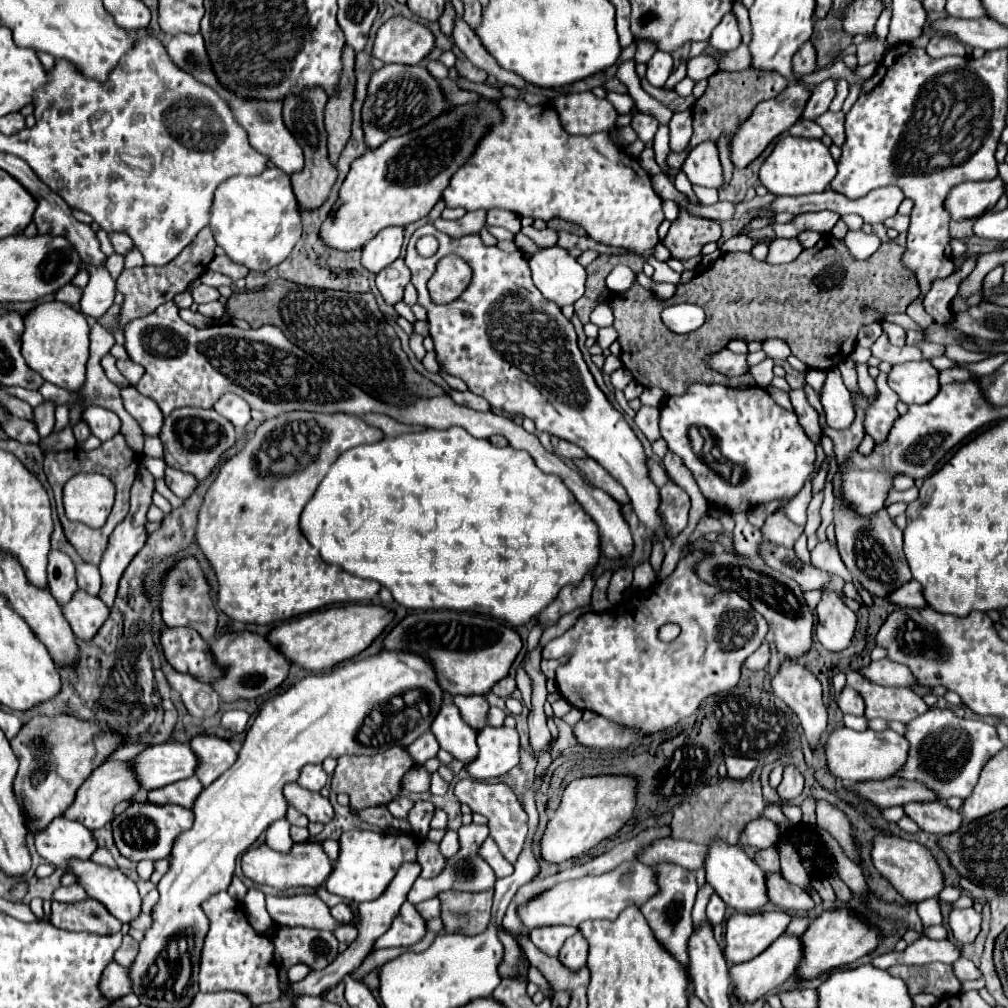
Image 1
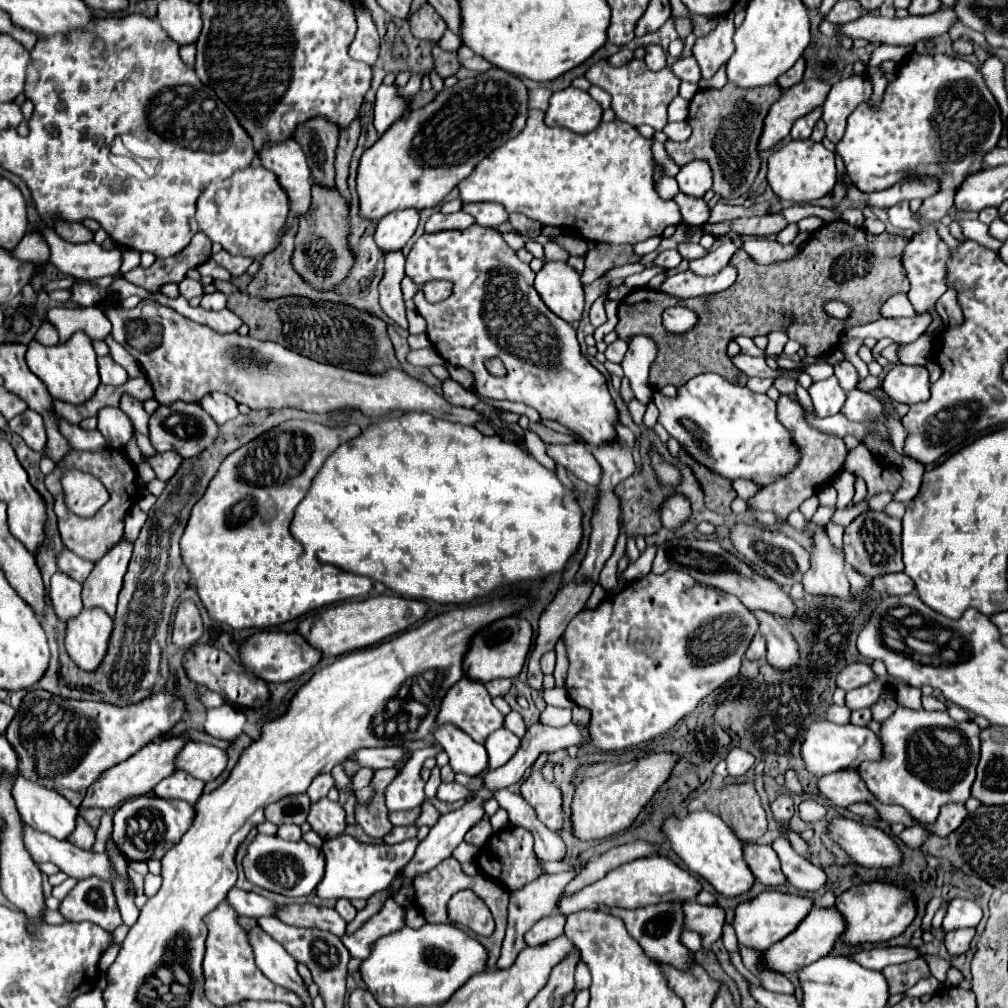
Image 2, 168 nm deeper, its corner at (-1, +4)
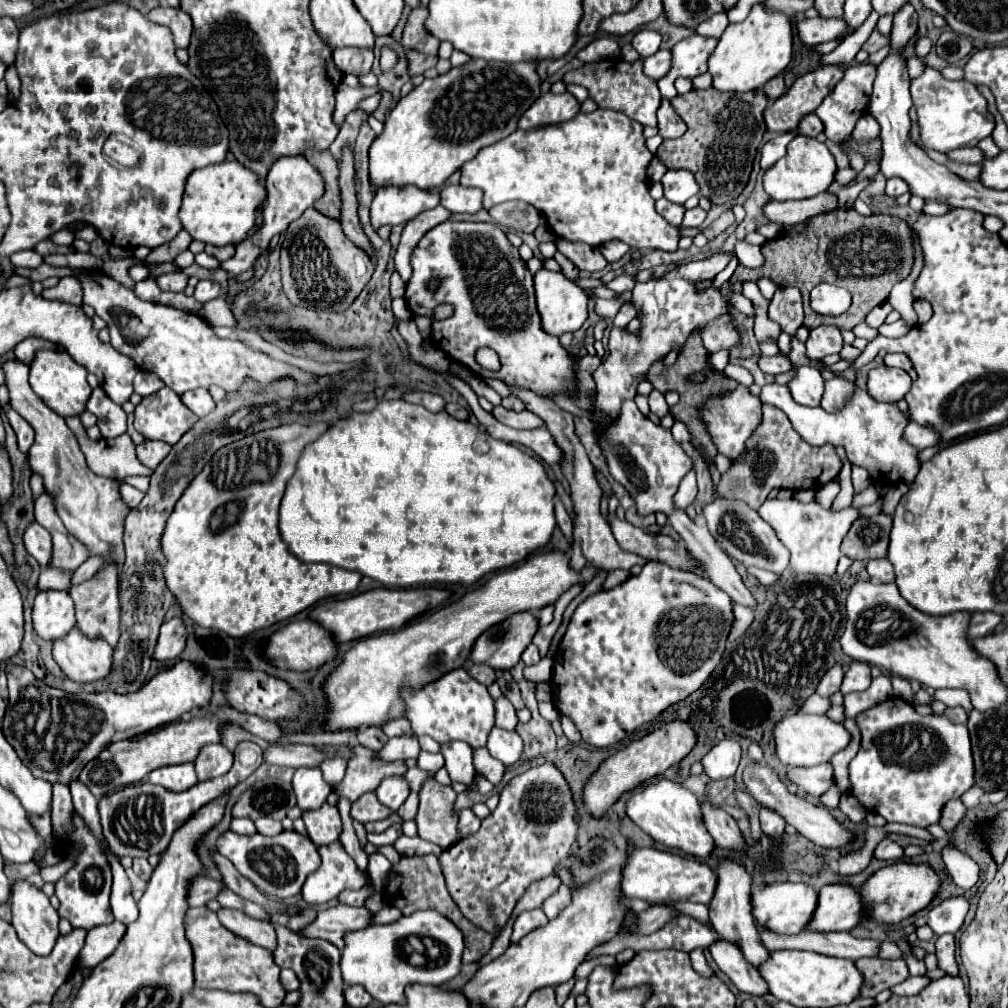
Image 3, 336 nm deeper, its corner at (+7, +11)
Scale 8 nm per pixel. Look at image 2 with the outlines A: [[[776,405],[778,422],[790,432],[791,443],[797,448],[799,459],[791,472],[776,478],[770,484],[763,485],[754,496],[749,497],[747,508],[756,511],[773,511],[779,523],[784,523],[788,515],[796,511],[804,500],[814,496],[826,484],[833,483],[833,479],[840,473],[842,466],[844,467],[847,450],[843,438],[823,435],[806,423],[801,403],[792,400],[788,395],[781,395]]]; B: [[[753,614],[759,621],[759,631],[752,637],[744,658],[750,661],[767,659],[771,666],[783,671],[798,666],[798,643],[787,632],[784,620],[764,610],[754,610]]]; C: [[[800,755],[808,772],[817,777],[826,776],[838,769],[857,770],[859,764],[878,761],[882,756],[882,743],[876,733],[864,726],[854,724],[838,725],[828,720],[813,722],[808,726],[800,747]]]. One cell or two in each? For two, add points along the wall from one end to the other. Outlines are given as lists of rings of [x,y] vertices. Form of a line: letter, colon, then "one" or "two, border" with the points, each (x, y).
A: one
B: two, border (758, 631), (764, 638), (766, 647), (765, 658)
C: one

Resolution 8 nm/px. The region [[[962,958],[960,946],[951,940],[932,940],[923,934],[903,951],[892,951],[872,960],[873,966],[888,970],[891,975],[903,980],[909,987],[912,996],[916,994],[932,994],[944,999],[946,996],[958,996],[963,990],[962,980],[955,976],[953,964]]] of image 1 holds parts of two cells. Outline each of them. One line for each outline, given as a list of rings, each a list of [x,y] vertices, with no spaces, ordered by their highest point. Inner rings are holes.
[[[923,934],[903,951],[892,951],[872,960],[873,966],[888,970],[895,965],[917,965],[942,963],[953,965],[962,958],[960,946],[951,940],[932,940]]]
[[[942,963],[917,965],[895,965],[888,969],[891,975],[903,980],[912,996],[932,994],[944,999],[946,996],[958,996],[963,990],[962,980],[955,976],[952,965]]]

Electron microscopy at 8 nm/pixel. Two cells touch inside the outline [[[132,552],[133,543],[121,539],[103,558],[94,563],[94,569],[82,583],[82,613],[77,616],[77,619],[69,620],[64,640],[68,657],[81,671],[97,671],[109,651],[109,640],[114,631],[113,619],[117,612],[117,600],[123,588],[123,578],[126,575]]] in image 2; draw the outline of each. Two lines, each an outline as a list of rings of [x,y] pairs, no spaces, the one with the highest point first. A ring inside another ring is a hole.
[[[121,539],[103,558],[94,563],[94,569],[82,583],[83,609],[101,610],[115,619],[117,600],[132,552],[133,543]]]
[[[82,609],[77,619],[69,620],[64,645],[75,667],[97,671],[109,651],[113,631],[113,619],[101,610]]]

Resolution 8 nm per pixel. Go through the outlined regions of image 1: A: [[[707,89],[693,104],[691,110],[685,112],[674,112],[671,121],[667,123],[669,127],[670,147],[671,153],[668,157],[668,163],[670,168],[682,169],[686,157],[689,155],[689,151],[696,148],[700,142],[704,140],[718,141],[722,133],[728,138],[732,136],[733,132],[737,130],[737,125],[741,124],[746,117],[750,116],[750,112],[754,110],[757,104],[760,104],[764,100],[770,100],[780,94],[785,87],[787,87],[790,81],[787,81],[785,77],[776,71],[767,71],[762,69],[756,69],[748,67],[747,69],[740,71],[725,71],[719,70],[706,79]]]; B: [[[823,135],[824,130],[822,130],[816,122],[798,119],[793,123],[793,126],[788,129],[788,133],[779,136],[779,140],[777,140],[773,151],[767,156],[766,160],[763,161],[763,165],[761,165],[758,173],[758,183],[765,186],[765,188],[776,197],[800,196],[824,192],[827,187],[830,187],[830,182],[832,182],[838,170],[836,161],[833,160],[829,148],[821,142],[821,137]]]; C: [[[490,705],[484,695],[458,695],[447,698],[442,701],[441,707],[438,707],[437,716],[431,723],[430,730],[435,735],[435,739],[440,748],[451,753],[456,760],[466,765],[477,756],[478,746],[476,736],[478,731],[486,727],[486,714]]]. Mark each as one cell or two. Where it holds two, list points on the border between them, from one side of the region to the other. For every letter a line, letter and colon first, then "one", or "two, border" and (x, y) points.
A: two, border (690, 110), (692, 133), (689, 143), (682, 151), (672, 151)
B: two, border (788, 133), (804, 136), (820, 139)
C: two, border (452, 698), (462, 718), (477, 731)

